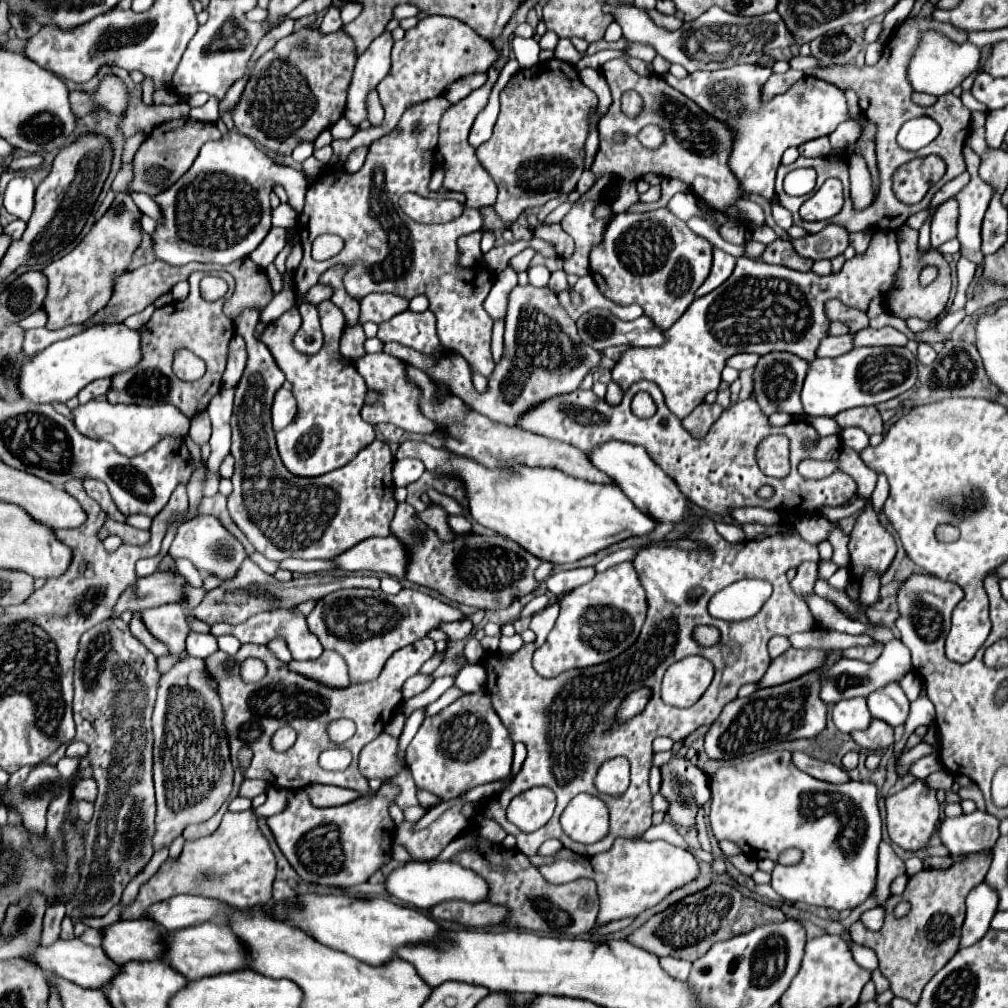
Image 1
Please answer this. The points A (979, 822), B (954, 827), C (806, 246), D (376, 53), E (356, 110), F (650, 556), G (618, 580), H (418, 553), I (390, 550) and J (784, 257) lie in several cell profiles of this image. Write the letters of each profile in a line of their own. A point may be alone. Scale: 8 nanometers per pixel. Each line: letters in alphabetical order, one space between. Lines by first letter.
A B
C
D E
F
G
H
I
J

